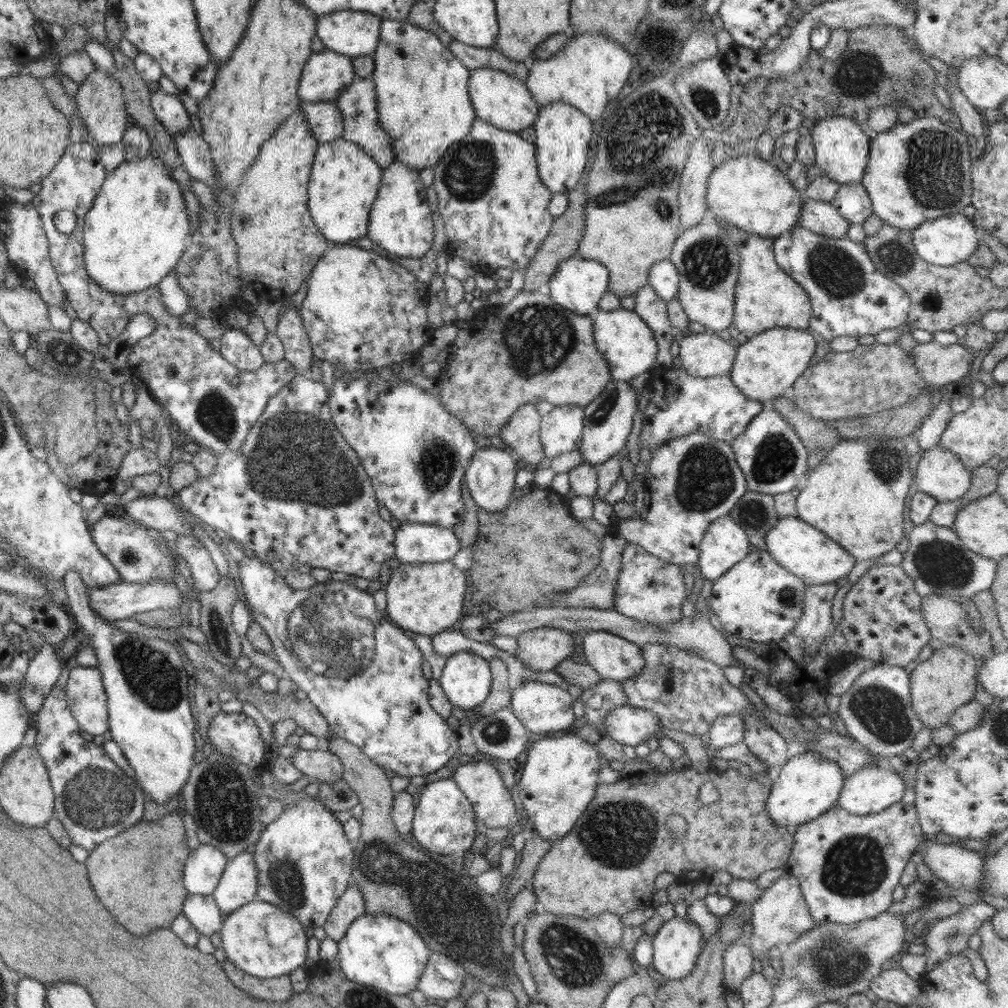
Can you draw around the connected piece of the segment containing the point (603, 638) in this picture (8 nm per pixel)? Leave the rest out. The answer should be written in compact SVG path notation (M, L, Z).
M608 631L585 632L581 648L580 660L588 661L586 664L592 666L602 680L624 682L638 676L646 666L640 646Z

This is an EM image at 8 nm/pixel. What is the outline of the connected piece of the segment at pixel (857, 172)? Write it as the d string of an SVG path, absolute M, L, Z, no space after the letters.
M833 116L809 123L812 142L815 150L815 162L821 170L821 174L835 180L838 184L860 183L869 161L870 139L862 131L861 124L855 120L842 116Z

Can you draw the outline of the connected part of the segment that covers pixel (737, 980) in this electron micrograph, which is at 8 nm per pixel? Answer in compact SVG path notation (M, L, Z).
M746 940L729 944L723 952L723 982L729 991L736 991L752 970L753 954Z

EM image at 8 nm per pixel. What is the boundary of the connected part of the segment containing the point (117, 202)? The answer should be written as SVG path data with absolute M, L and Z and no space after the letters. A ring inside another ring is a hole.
M149 154L137 160L125 160L105 177L83 226L83 259L86 272L101 288L117 294L140 292L157 286L173 270L189 245L190 221L180 185L170 177L170 166Z

